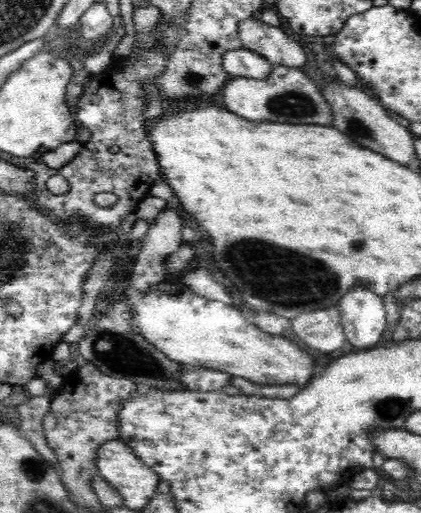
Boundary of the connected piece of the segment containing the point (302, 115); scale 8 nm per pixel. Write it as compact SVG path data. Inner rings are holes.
M273 65L271 74L264 79L230 77L224 84L219 100L230 112L237 112L242 118L249 120L333 126L334 115L329 102L319 91L317 84L303 69L297 67Z

